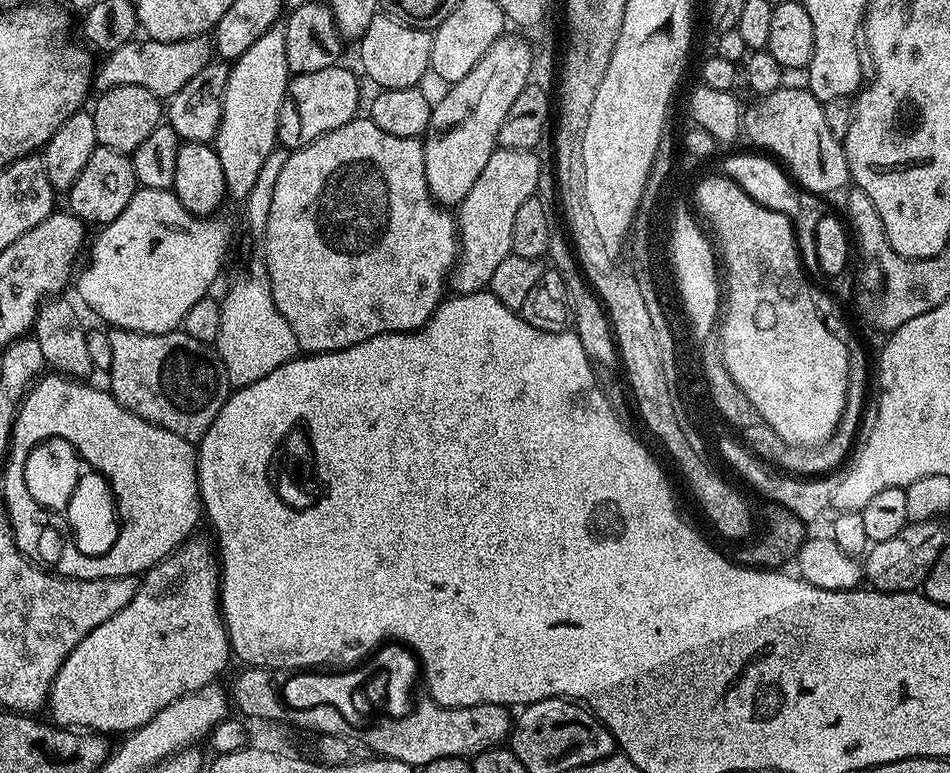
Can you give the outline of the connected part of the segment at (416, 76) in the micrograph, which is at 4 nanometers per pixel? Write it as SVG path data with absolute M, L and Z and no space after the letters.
M377 14L366 26L364 35L358 41L360 47L360 64L364 67L363 75L373 80L377 89L414 88L420 79L430 72L430 50L432 49L432 32L405 24L403 20L387 14Z

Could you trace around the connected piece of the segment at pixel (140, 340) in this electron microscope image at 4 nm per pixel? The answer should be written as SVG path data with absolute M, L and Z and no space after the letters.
M112 328L108 337L114 350L114 362L106 369L106 376L107 387L113 398L126 410L138 414L138 418L162 430L170 430L170 434L178 434L178 438L200 441L206 430L210 430L214 418L218 418L218 410L222 410L230 395L226 366L215 347L210 344L200 345L198 338L190 338L190 334L182 330L166 334L142 334L128 332L125 328Z

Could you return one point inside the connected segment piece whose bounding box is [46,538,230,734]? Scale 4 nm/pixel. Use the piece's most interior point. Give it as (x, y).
(169, 640)

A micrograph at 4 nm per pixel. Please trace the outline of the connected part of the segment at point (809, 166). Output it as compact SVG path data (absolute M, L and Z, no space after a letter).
M785 86L774 90L774 94L759 97L755 103L749 112L747 109L743 113L742 132L757 144L757 149L775 157L806 192L825 194L849 187L852 175L844 145L834 138L834 134L830 134L824 106L818 98L814 98L814 94L808 92L807 87Z

